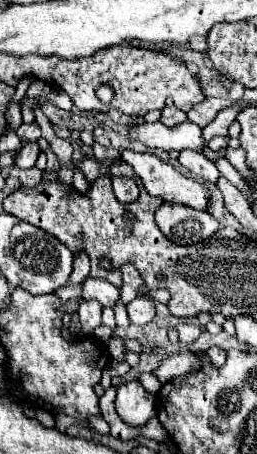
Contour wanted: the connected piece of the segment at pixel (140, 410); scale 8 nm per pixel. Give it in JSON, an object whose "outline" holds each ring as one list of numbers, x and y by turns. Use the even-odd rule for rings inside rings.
{"outline":[[129,381,117,387,115,409,127,425,141,427,157,415,157,395,145,391,139,381]]}

